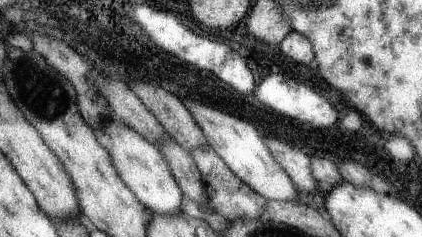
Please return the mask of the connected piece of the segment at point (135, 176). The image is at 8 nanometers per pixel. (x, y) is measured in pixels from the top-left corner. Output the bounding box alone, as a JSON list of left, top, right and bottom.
[97,119,184,214]

